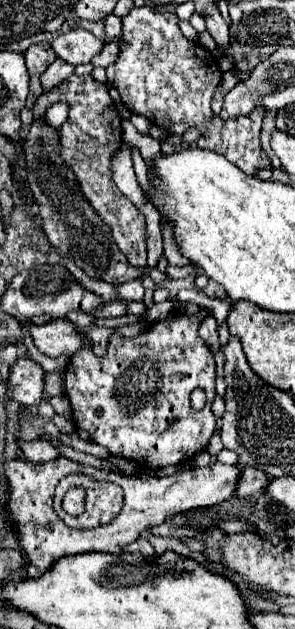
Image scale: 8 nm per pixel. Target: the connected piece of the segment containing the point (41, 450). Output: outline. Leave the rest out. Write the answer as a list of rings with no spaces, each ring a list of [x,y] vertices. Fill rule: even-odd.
[[[46,440],[19,441],[23,457],[34,462],[48,462],[58,457],[58,450]]]

